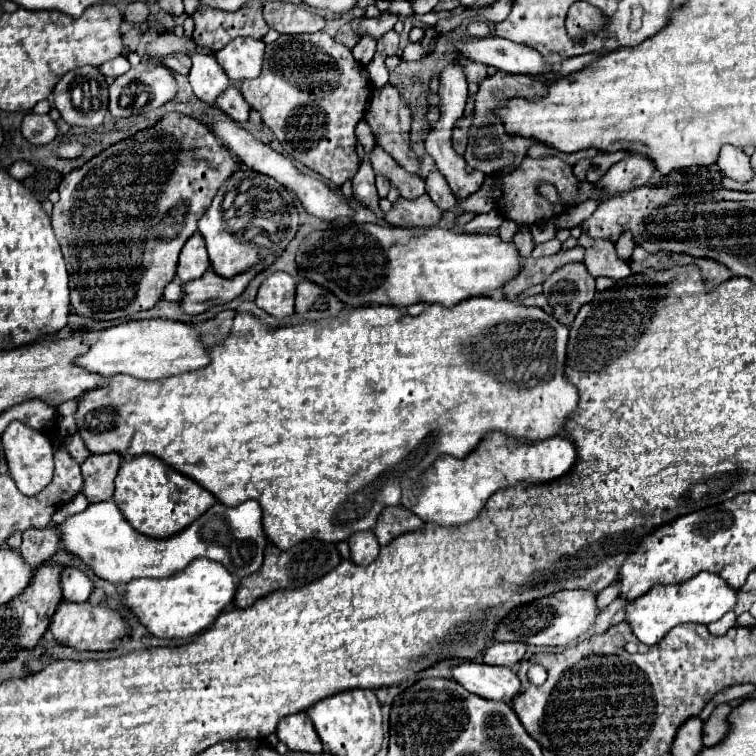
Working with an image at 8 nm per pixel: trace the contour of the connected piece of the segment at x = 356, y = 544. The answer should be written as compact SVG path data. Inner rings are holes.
M356 532L348 538L348 546L350 546L350 560L360 564L360 566L368 566L380 552L380 544L376 540L376 536L372 532Z

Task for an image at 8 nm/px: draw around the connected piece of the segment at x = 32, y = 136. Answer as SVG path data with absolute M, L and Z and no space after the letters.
M34 112L26 114L24 120L22 120L22 128L20 130L22 130L22 136L28 142L36 144L36 146L48 144L48 142L52 142L58 136L58 128L50 120L48 114L46 116L40 116L40 114L34 114Z

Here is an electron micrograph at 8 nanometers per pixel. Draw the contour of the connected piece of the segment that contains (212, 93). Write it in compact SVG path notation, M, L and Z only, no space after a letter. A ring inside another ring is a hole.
M190 54L192 68L188 74L194 94L204 102L216 102L216 98L232 84L214 56Z

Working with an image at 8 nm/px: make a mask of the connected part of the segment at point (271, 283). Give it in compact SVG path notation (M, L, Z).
M274 272L262 282L256 296L256 306L276 318L292 316L294 296L296 296L296 280L286 272Z

